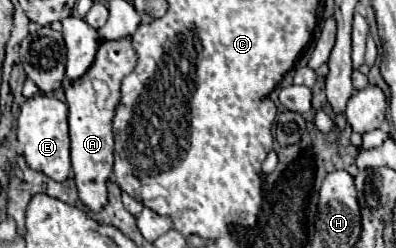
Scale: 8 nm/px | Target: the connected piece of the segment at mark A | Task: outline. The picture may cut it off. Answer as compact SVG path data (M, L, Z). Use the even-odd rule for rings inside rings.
M131 38L119 42L101 42L97 58L87 74L65 86L67 108L69 108L69 134L71 134L71 164L73 180L79 190L81 202L99 212L107 204L107 180L113 172L113 130L111 120L119 102L121 80L135 68L137 56L131 46Z

